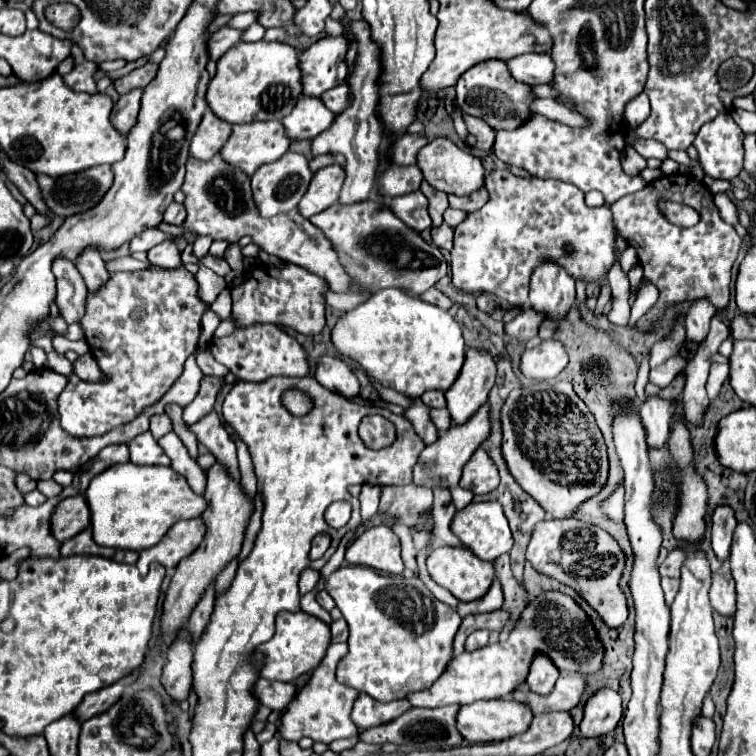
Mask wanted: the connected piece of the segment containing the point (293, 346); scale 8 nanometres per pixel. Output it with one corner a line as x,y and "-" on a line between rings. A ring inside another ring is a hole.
256,324
252,328
240,328
226,338
212,340
210,350
214,358
224,364
236,378
248,382
268,380
270,376
308,376
310,362
306,350
274,324

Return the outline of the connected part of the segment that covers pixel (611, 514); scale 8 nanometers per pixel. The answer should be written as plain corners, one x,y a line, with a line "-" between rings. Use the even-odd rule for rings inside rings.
620,482
620,486
600,504
600,508
604,516
610,518
612,522
624,520
624,482

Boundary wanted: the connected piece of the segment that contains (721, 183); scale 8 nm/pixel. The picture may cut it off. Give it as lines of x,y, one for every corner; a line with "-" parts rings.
704,176
704,180
702,180
714,194
716,192
728,192
728,190
732,190
732,184
730,184
730,180
722,180
722,178
710,178
710,176

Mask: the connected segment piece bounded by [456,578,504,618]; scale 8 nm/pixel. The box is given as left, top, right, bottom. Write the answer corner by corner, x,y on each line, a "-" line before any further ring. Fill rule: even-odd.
498,578
494,580
492,588
488,590
486,596
482,596
480,600
476,602
460,602
456,612
464,618
468,614
482,614
482,612
494,612
494,610
500,610
502,608
502,602
504,602
504,596
502,596
502,588
500,588
500,582

